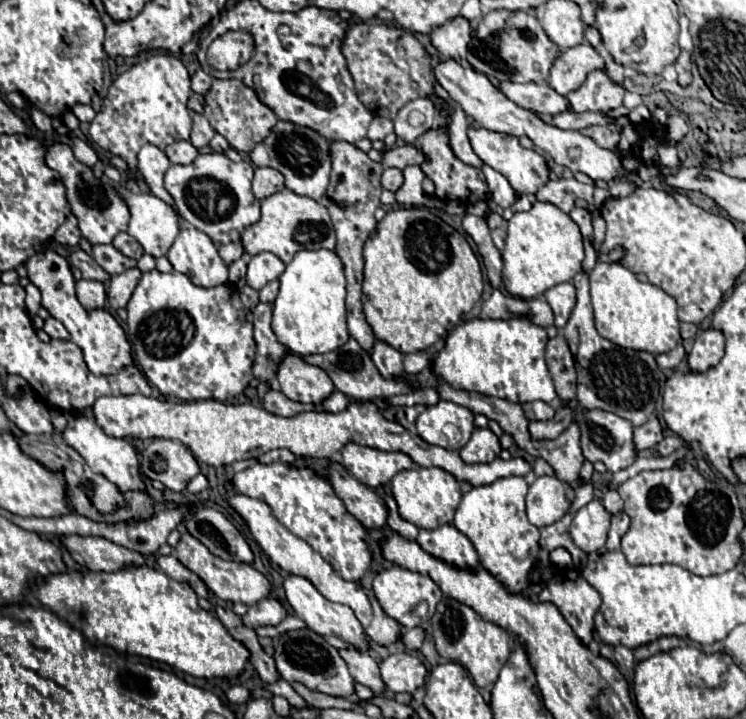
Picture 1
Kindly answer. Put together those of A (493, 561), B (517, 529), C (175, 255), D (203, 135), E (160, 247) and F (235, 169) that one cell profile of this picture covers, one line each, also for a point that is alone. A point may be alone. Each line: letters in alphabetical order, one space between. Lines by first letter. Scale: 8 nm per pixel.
A B
C
D
E
F

